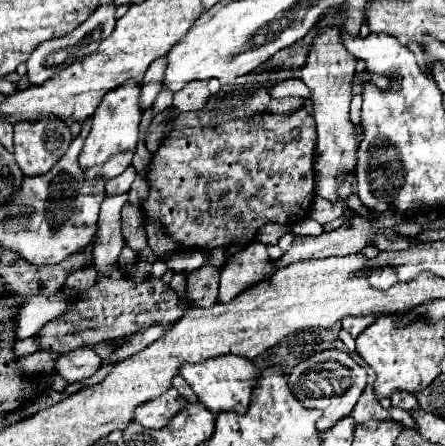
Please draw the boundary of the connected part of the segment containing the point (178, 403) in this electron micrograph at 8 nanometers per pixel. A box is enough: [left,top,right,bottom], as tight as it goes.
[135,389,187,429]

